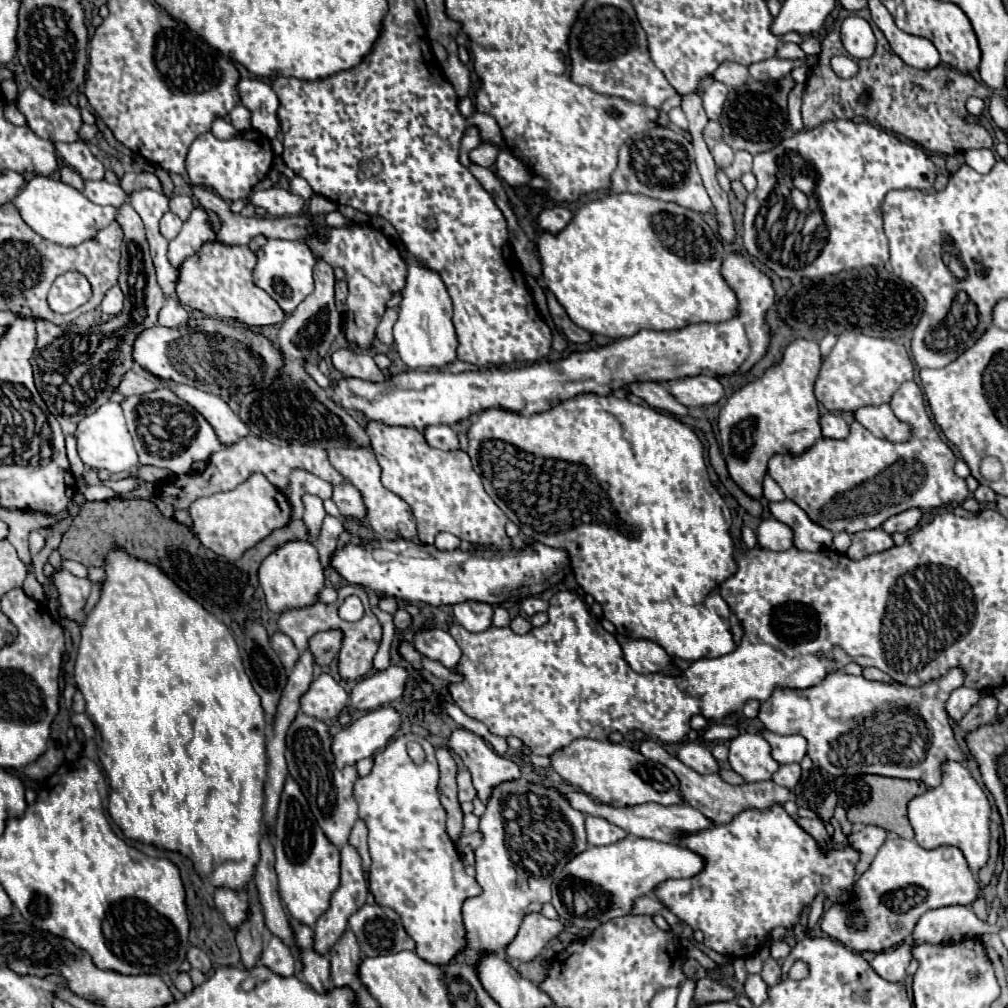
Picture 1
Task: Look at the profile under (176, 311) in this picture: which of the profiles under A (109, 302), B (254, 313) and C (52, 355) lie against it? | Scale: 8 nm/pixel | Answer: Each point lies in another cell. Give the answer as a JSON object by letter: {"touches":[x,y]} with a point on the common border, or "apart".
{"A":"apart","B":{"touches":[178,299]},"C":{"touches":[160,308]}}

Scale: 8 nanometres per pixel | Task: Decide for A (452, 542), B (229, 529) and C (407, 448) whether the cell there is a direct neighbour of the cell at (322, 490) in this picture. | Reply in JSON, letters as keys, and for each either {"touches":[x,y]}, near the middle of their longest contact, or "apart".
{"A":"apart","B":{"touches":[290,507]},"C":"apart"}

